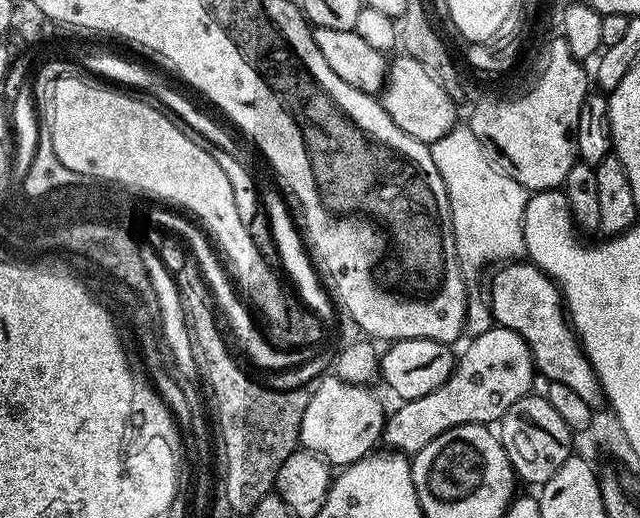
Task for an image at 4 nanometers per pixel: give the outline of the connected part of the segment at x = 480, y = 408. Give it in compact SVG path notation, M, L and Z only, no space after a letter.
M493 325L480 335L472 335L469 340L468 348L459 352L450 377L438 385L434 393L401 402L400 408L387 416L382 439L391 450L415 453L434 441L434 437L458 425L499 424L506 409L533 390L532 382L538 379L536 364L532 362L526 341L518 337L518 333L509 327Z

